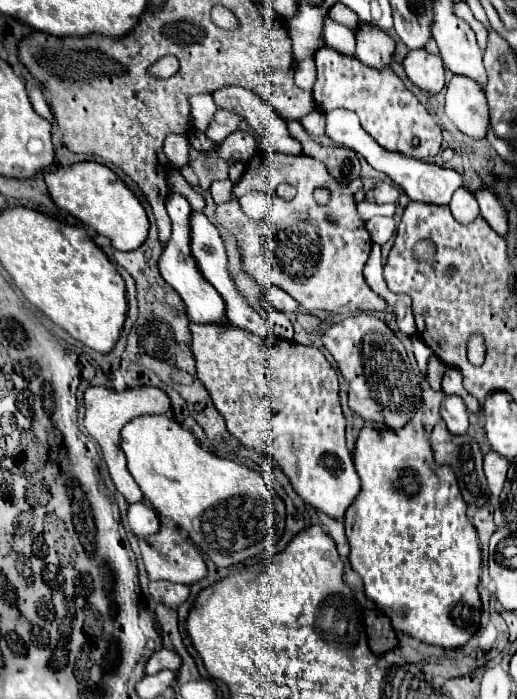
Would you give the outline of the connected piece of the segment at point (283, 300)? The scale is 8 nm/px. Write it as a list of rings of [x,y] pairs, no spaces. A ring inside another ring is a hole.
[[[269,286],[267,288],[265,298],[277,311],[283,313],[295,313],[297,311],[297,302],[276,286]]]

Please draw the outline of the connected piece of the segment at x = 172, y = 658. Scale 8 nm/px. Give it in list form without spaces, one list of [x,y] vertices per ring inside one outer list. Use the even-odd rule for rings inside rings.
[[[159,649],[157,653],[151,655],[151,659],[147,661],[145,665],[145,673],[147,675],[153,675],[157,671],[163,671],[163,669],[171,669],[171,671],[177,671],[181,667],[181,657],[171,651],[171,649]]]

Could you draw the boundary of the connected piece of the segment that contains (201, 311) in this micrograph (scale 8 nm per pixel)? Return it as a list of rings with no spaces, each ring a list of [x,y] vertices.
[[[173,193],[169,199],[167,199],[167,213],[171,217],[171,223],[173,223],[173,233],[171,233],[171,239],[159,259],[159,271],[163,275],[163,279],[179,293],[179,297],[183,299],[185,303],[185,309],[187,309],[187,315],[191,321],[195,323],[221,323],[223,319],[223,313],[225,313],[225,303],[221,299],[221,295],[213,289],[213,285],[209,285],[209,281],[205,281],[197,267],[195,267],[195,259],[191,255],[191,249],[189,249],[189,231],[191,231],[191,207],[187,203],[185,197]]]

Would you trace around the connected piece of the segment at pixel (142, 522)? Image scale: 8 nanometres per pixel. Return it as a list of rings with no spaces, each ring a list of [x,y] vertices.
[[[139,501],[139,503],[129,505],[127,521],[129,521],[131,531],[133,531],[137,537],[153,535],[153,533],[159,529],[159,515],[157,515],[155,509],[153,509],[149,503],[145,503],[145,501]]]

